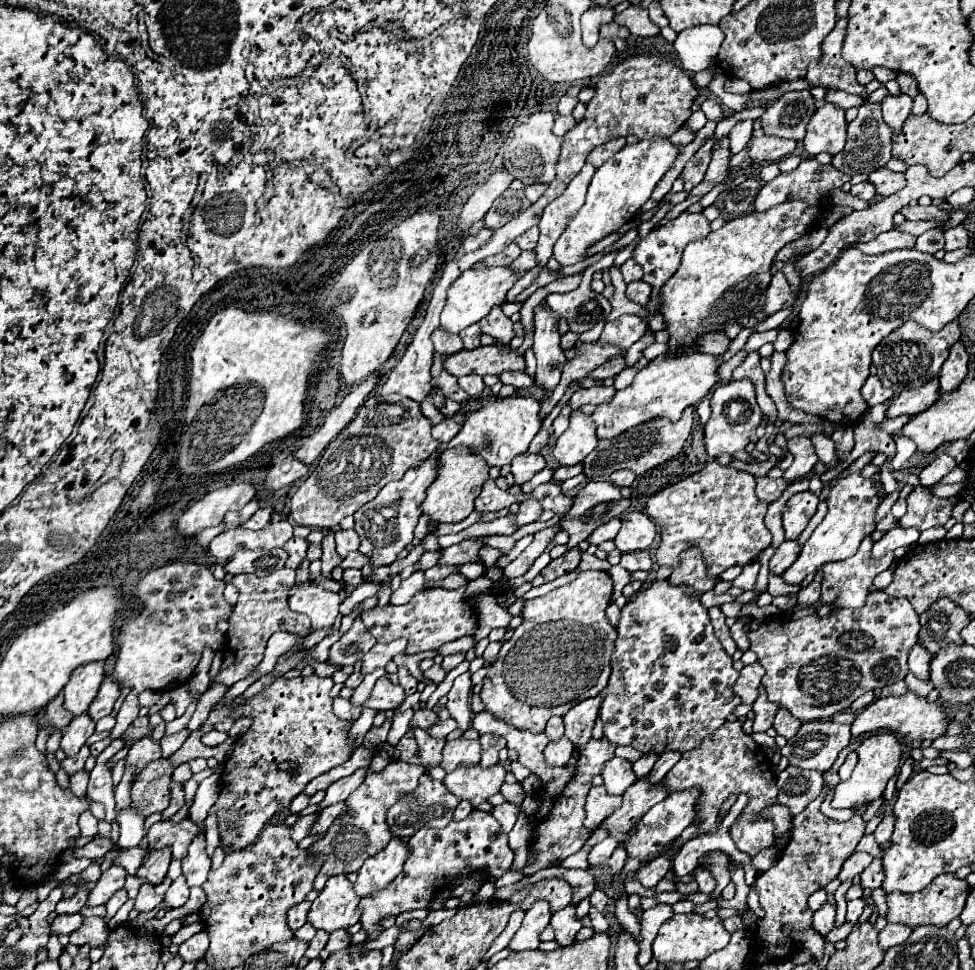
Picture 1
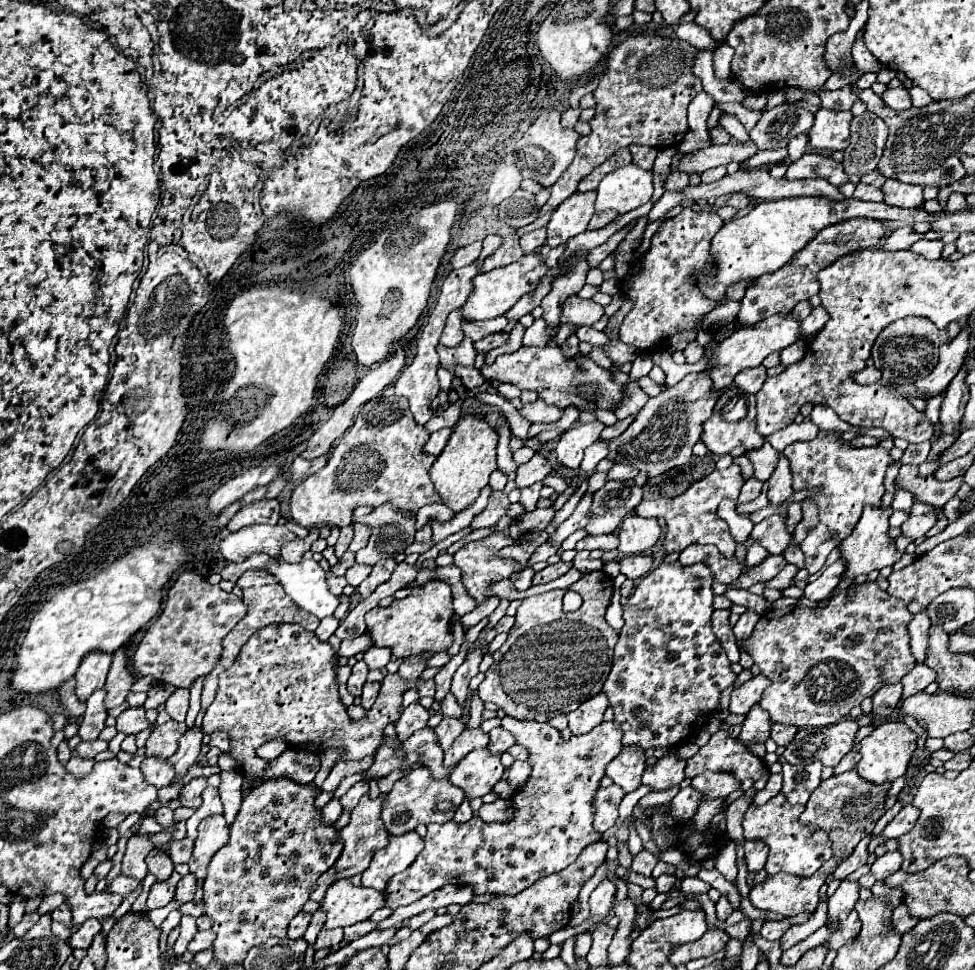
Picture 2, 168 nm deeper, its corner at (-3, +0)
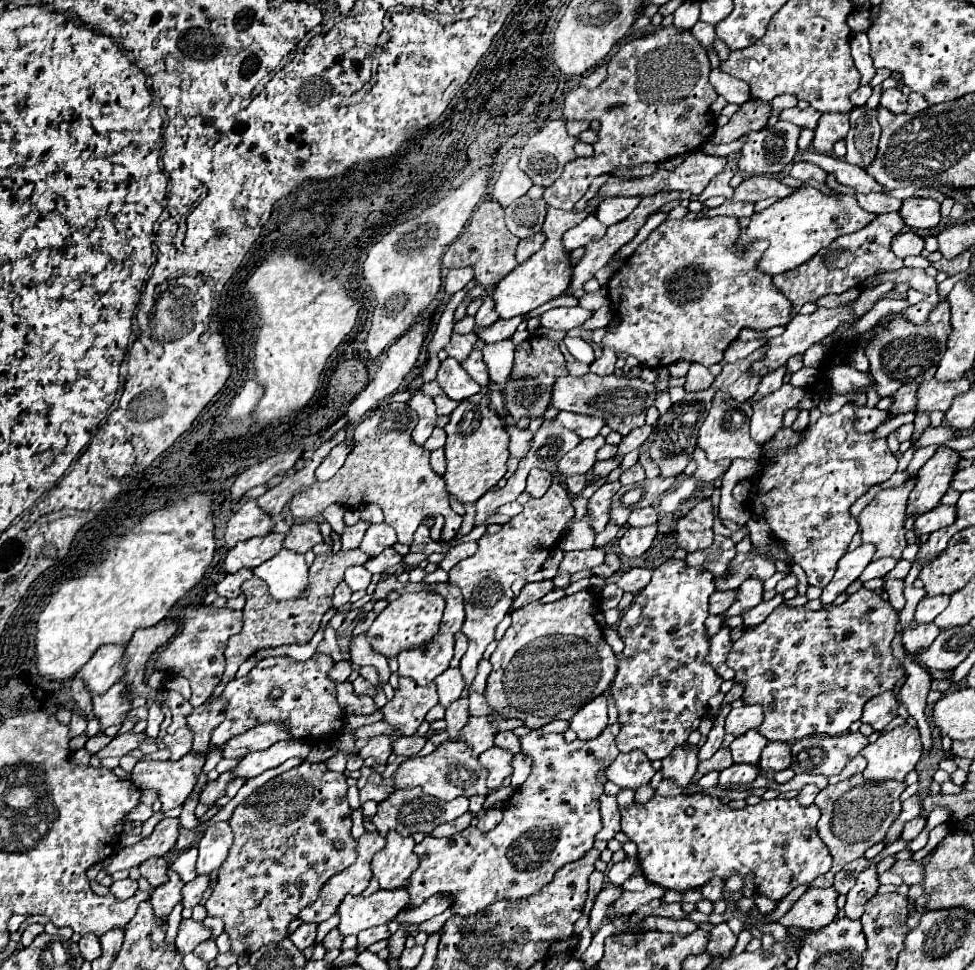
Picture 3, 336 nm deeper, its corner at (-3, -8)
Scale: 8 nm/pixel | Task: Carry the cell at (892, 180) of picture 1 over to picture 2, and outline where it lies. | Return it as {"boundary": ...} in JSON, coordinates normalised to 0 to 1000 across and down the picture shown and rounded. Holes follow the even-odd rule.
{"boundary":[[[909,186],[905,192],[907,198],[907,208],[913,212],[923,212],[923,214],[946,214],[948,204],[946,204],[946,192],[937,190],[927,190],[921,186]]]}

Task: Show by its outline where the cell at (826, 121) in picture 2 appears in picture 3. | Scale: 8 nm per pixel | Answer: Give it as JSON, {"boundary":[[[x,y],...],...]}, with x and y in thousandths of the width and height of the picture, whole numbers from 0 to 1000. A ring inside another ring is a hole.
{"boundary":[[[843,118],[839,124],[839,130],[835,134],[833,153],[837,157],[849,159],[849,157],[853,157],[853,153],[859,144],[868,142],[870,134],[872,134],[870,118]]]}

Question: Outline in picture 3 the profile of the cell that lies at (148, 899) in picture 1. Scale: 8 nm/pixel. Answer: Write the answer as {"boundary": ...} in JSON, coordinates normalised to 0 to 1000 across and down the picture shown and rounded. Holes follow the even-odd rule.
{"boundary":[[[174,899],[172,903],[174,903],[174,907],[170,911],[166,911],[166,913],[158,915],[158,920],[154,924],[160,946],[172,946],[176,936],[187,928],[185,918],[187,918],[189,909],[183,905],[181,899]]]}

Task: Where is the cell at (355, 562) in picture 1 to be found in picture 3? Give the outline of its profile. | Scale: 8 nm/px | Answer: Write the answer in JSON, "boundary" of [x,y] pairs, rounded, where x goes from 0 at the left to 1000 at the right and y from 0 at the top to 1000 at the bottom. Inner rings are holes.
{"boundary":[[[359,567],[359,569],[338,569],[332,573],[324,573],[322,581],[318,584],[318,606],[314,608],[312,616],[304,616],[304,619],[281,619],[277,616],[273,602],[265,596],[258,594],[256,598],[252,598],[248,602],[248,612],[252,614],[252,625],[250,625],[250,645],[246,654],[240,654],[234,662],[232,668],[232,691],[228,697],[228,705],[236,703],[242,697],[244,687],[263,670],[267,668],[283,668],[289,664],[314,664],[320,660],[320,656],[324,654],[324,649],[328,647],[328,639],[332,635],[332,631],[336,627],[341,627],[341,612],[343,606],[347,604],[347,600],[353,598],[353,590],[355,586],[363,584],[363,581],[373,581],[377,577],[377,573],[373,569]],[[232,693],[240,695],[232,695]]]}

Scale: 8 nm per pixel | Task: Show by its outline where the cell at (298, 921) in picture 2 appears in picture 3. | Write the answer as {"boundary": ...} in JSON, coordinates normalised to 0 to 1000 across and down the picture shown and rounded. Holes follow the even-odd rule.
{"boundary":[[[308,953],[299,963],[297,963],[297,969],[302,971],[304,977],[312,979],[316,975],[322,973],[322,967],[324,967],[324,955],[322,953]]]}

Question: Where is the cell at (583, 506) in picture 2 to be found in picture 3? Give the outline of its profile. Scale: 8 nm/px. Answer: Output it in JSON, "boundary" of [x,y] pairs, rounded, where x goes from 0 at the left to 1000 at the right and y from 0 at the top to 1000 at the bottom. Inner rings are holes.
{"boundary":[[[626,497],[626,499],[617,499],[609,509],[607,513],[603,515],[603,528],[601,528],[601,534],[605,536],[607,540],[607,546],[613,551],[622,544],[624,540],[624,526],[626,526],[626,513],[628,509],[636,503],[636,497]]]}

